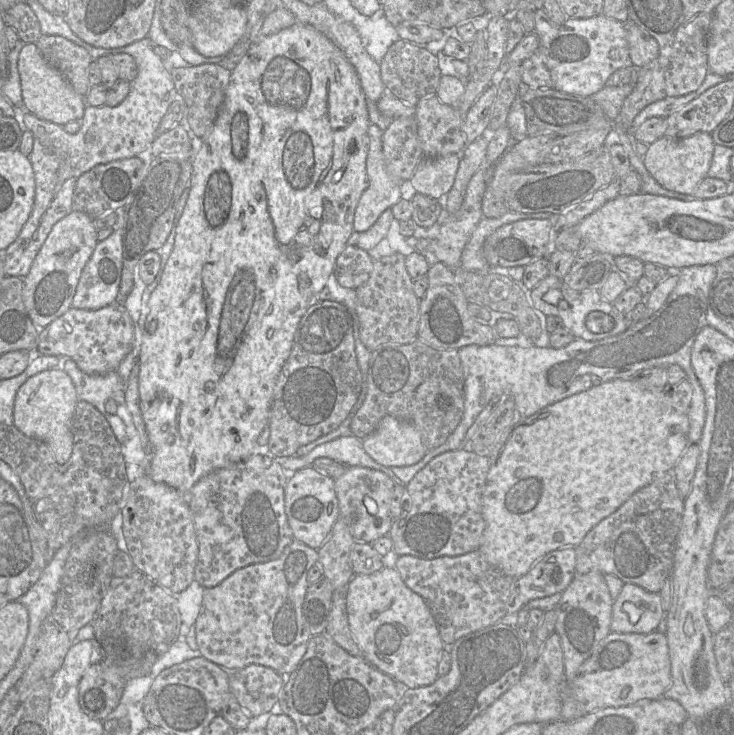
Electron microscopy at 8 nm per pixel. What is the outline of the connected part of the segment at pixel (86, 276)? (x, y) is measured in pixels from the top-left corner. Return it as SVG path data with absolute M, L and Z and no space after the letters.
M116 228L106 239L99 241L79 279L72 308L98 310L117 303L122 271L122 229Z

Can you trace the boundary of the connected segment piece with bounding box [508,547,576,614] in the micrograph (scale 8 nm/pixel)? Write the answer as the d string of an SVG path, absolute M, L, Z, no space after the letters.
M575 547L547 553L526 574L516 578L517 595L508 608L508 614L519 612L531 600L562 592L575 575Z

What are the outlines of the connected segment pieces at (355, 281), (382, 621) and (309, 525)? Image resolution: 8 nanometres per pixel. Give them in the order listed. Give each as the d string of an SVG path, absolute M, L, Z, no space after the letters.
M347 245L336 259L333 275L344 288L357 290L370 277L374 259L366 250Z
M384 566L380 570L370 574L355 574L346 586L346 601L347 601L346 606L347 606L347 614L350 630L354 635L359 647L363 651L366 660L370 664L372 664L374 667L378 668L382 672L390 675L394 679L403 682L409 688L430 685L439 677L438 663L442 656L443 650L445 650L446 648L446 644L444 643L442 637L440 636L436 620L430 608L428 607L427 603L425 602L424 598L415 591L413 591L412 589L410 589L405 584L400 573L396 568Z
M312 467L288 473L285 488L285 512L295 540L318 549L329 536L334 524L340 519L334 479L320 474Z

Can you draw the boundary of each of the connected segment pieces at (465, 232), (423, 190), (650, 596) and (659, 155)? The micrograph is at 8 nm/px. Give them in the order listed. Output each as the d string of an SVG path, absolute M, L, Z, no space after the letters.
M499 158L495 161L495 163L485 162L485 160L483 161L483 163L481 164L478 171L474 174L472 179L469 181L469 184L468 184L466 192L465 192L463 203L462 203L460 209L455 214L451 215L451 214L448 214L445 210L442 211L439 219L437 221L437 224L439 224L440 228L439 228L439 233L436 238L434 238L434 239L417 239L417 238L411 236L411 237L405 238L405 242L409 246L413 247L418 252L431 252L431 253L435 254L437 259L439 260L439 262L444 263L445 265L447 265L450 268L460 267L462 252L463 252L467 242L469 241L474 229L476 228L477 224L480 222L480 220L483 217L483 213L482 213L483 195L485 193L487 183L492 176L494 167L495 167L496 163L498 162L498 160L499 160Z
M459 155L424 156L409 182L417 193L435 200L442 199L454 184L459 163Z
M625 583L613 601L611 632L649 634L665 614L659 593Z
M697 132L681 139L663 136L649 144L643 162L648 172L661 186L671 191L692 195L697 185L707 177L714 146L711 133L706 132Z

